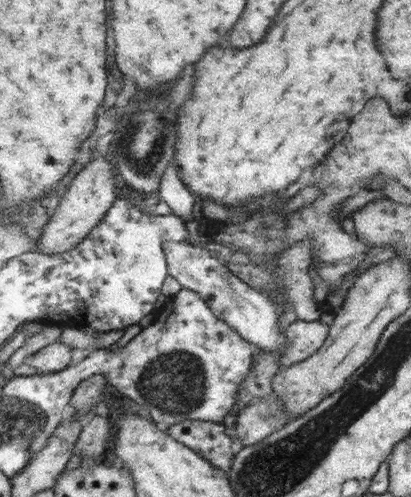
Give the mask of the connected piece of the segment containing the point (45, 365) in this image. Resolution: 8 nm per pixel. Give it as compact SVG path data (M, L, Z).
M60 337L56 342L30 355L25 364L36 368L37 374L59 373L71 366L74 360L72 349L73 346L66 344L63 337Z

